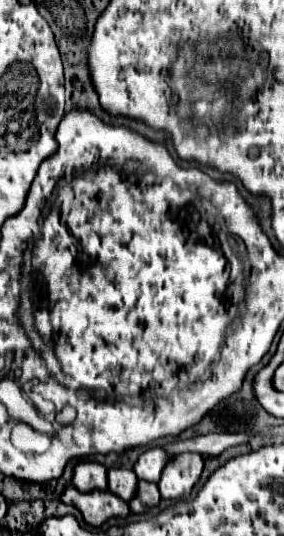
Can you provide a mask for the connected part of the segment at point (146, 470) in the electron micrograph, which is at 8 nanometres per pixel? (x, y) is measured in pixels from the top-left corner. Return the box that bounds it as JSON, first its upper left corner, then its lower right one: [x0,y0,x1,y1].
[133,448,169,482]

